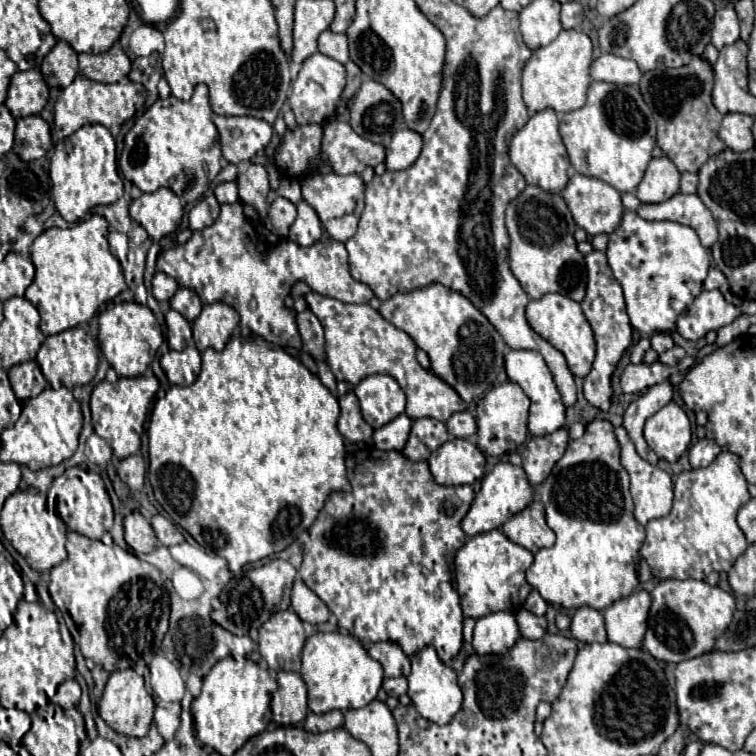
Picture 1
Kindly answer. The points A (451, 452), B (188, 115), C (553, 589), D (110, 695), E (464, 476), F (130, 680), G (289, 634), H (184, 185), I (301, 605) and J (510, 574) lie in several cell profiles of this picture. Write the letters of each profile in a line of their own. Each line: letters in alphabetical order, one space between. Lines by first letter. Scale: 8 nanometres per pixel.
A E
B H
C
D F
G
I
J

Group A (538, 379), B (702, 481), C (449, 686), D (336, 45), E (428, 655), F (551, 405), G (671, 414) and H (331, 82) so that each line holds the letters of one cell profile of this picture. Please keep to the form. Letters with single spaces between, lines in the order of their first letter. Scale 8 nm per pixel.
A F
B
C E
D
G
H

